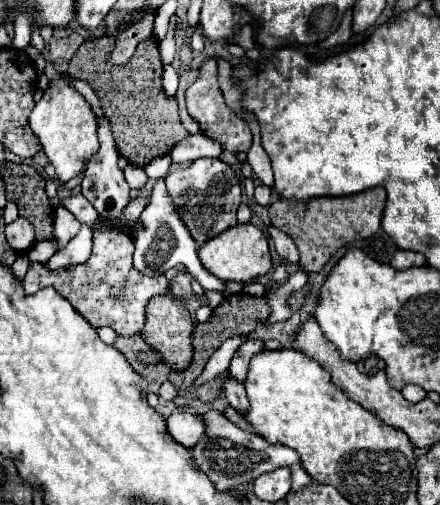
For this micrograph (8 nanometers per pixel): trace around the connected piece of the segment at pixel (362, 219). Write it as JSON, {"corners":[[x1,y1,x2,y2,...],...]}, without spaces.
{"corners":[[376,186,352,196,340,196,340,198,324,196,300,204,294,204,288,198,280,198,268,206,268,216,272,226,286,232,298,246,300,252,298,264,308,272,318,272,340,246,356,240,358,236,368,238,380,228,384,204,386,204,386,190,382,186]]}

